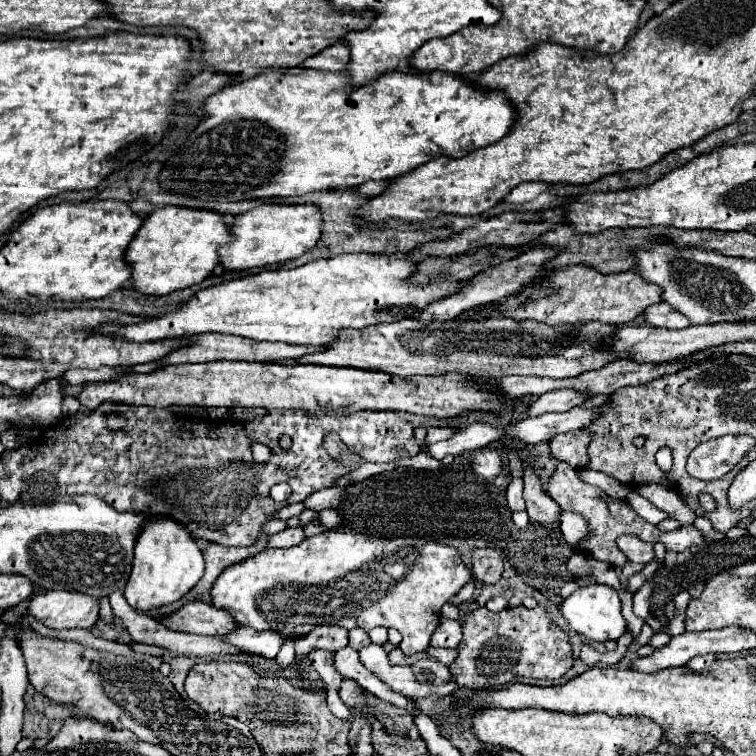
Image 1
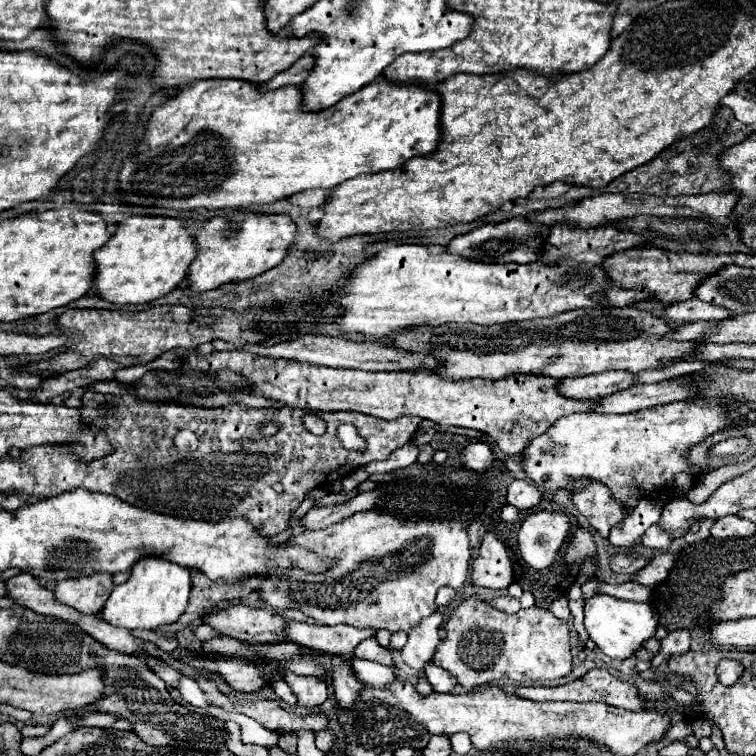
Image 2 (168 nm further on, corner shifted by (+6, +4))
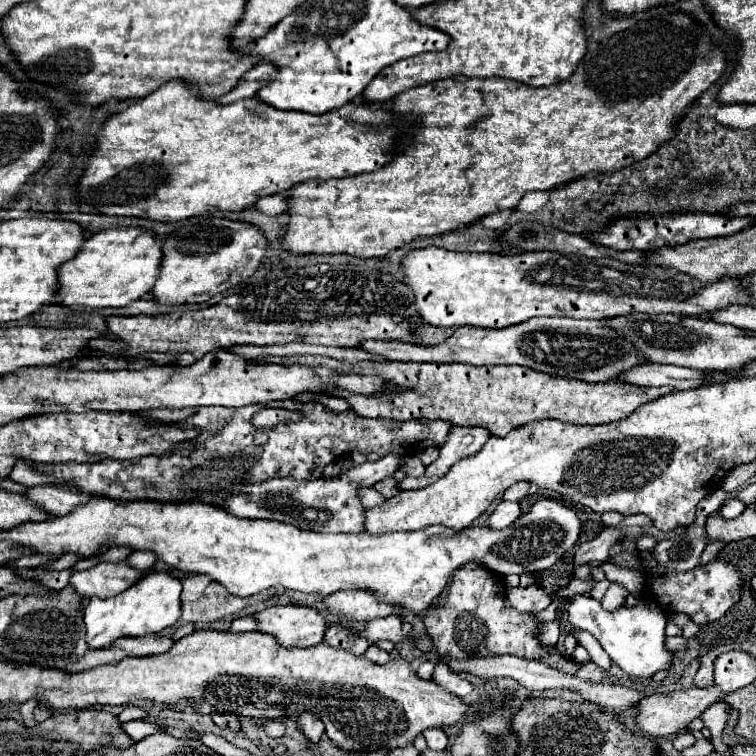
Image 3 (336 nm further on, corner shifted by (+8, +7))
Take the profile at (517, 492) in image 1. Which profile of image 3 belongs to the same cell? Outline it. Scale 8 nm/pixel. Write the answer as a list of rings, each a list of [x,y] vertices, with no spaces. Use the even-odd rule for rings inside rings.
[[[516,482],[514,486],[510,486],[506,492],[504,492],[504,500],[522,500],[526,494],[530,492],[530,484],[528,482]]]

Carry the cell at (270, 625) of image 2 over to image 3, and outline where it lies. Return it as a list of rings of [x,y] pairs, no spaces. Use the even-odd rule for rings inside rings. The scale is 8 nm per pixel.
[[[270,606],[252,614],[258,630],[274,636],[282,646],[316,646],[324,638],[324,618],[314,608],[306,606]]]

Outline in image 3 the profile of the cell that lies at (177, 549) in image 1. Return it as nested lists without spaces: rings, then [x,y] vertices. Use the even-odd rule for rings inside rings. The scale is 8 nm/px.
[[[150,568],[134,586],[114,598],[92,598],[84,612],[86,642],[90,648],[106,648],[120,636],[146,636],[158,634],[168,626],[174,626],[182,614],[180,602],[182,582],[168,570]]]

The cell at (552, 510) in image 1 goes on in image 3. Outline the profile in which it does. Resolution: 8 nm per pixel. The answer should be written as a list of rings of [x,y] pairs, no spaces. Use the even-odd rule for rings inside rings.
[[[268,356],[268,362],[276,364],[312,364],[316,362],[318,366],[330,368],[336,374],[362,374],[362,376],[380,376],[386,382],[392,382],[396,386],[402,386],[402,390],[394,392],[378,392],[378,394],[350,394],[348,390],[334,388],[332,394],[336,398],[344,398],[350,408],[366,418],[390,418],[390,420],[410,420],[410,418],[430,418],[430,420],[446,420],[456,426],[480,426],[486,428],[492,436],[506,436],[518,426],[524,426],[534,420],[546,420],[546,418],[556,418],[564,422],[574,422],[574,424],[608,424],[616,422],[622,418],[628,418],[630,412],[634,412],[638,406],[656,400],[674,389],[670,386],[645,387],[645,386],[626,386],[624,382],[598,382],[598,384],[588,384],[582,380],[570,380],[570,378],[558,378],[558,376],[548,376],[548,374],[538,374],[534,370],[526,370],[522,366],[468,366],[468,364],[406,364],[406,362],[374,362],[374,360],[364,360],[364,362],[344,362],[344,360],[334,360],[334,358],[324,358],[324,356],[288,356],[288,358],[276,358]]]

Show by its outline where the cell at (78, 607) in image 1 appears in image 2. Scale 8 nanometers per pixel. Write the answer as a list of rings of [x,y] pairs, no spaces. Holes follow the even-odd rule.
[[[94,573],[92,577],[82,577],[82,579],[68,579],[60,581],[56,587],[56,599],[60,603],[72,605],[80,613],[98,613],[104,603],[108,601],[114,583],[112,583],[112,573]]]

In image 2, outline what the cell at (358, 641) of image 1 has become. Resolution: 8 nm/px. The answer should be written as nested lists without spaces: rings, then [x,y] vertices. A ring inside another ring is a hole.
[[[290,623],[286,633],[294,643],[330,655],[352,653],[360,641],[376,637],[374,629],[356,629],[352,625],[324,627],[308,623]]]

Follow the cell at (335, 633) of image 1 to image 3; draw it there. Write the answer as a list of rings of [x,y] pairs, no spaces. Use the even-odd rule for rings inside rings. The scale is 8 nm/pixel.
[[[304,710],[304,714],[302,714],[302,718],[300,718],[300,726],[302,726],[302,734],[308,738],[308,740],[312,740],[314,744],[320,740],[320,736],[324,734],[324,724],[322,724],[322,720],[316,716],[316,714],[312,714],[310,710]]]

